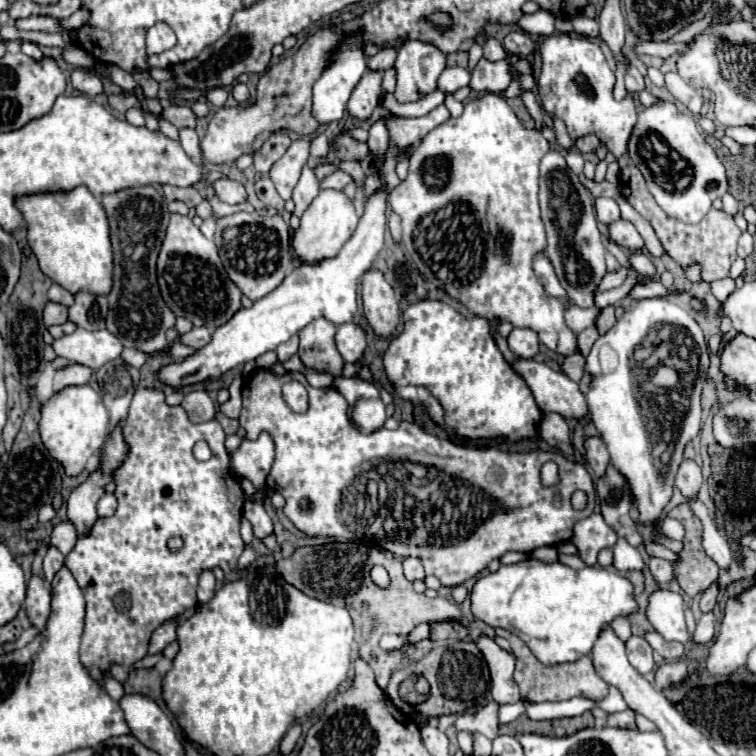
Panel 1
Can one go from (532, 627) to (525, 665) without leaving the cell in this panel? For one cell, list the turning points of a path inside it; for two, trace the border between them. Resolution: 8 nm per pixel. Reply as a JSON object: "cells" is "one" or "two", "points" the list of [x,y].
{"cells":"two","points":[[494,629],[502,628],[516,634],[528,645],[532,653],[542,663],[549,666],[571,663],[580,659],[580,657],[590,656]]}

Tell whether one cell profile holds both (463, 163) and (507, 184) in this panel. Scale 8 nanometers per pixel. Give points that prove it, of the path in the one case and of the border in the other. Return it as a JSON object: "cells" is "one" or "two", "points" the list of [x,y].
{"cells":"one","points":[[483,168]]}

